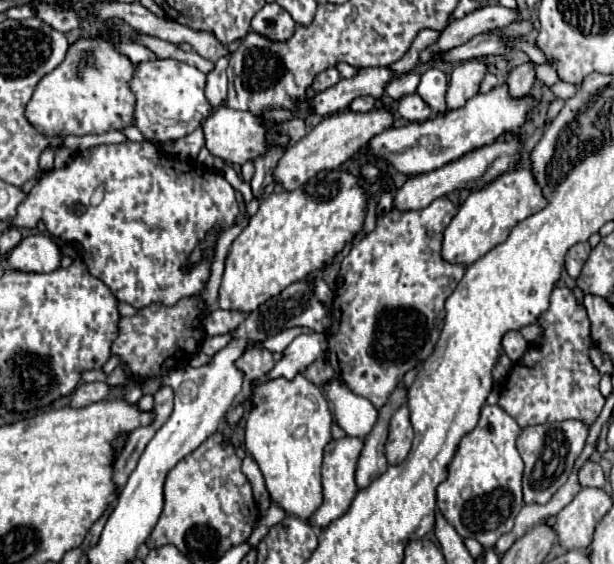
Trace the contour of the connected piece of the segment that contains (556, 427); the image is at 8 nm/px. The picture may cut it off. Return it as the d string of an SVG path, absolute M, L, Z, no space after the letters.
M562 420L562 422L546 422L540 426L528 426L522 430L522 434L516 440L518 452L526 464L524 478L522 478L522 490L524 490L524 502L526 504L546 504L556 490L568 480L576 458L586 446L590 426L582 420Z

